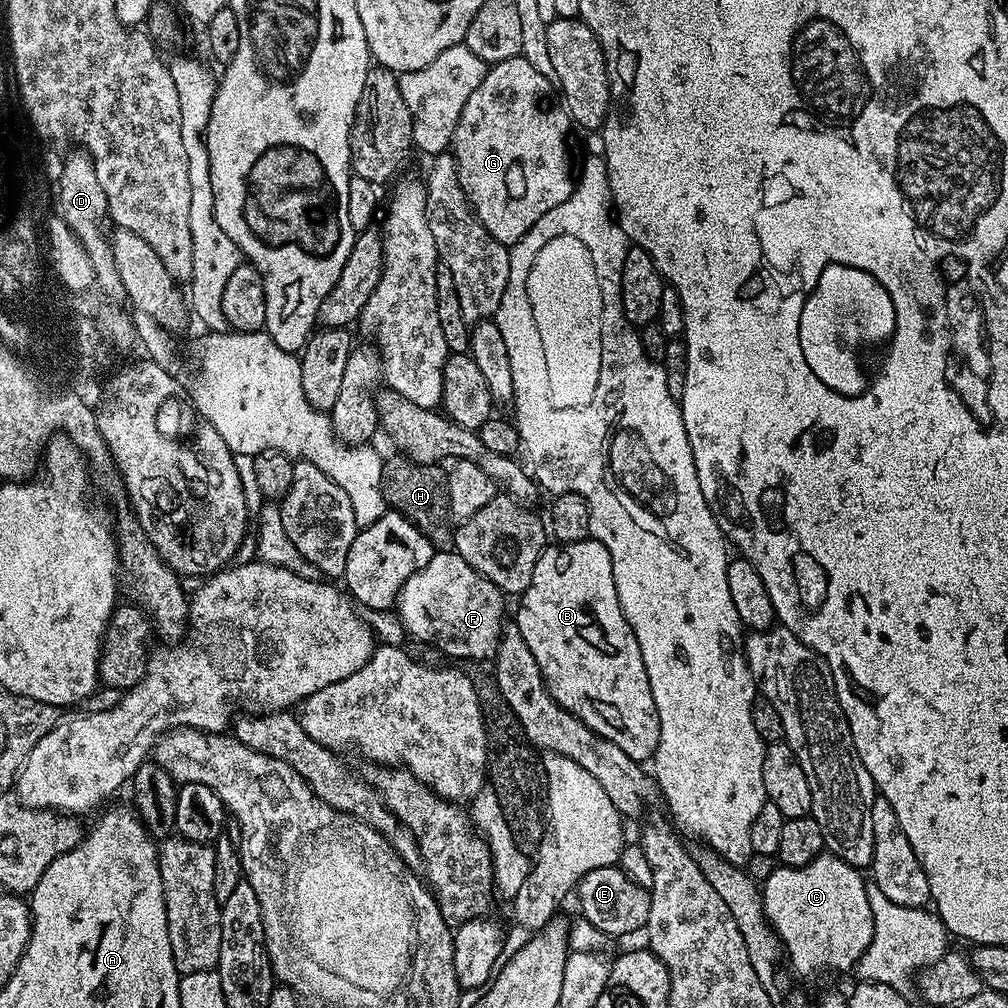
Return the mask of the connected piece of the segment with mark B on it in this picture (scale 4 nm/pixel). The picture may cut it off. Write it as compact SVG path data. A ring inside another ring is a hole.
M589 538L573 544L545 547L537 560L537 565L534 566L530 586L527 586L526 590L518 596L518 602L520 602L520 610L514 616L514 623L518 626L522 638L526 638L526 646L530 646L530 654L534 654L534 662L538 662L544 675L544 681L548 683L548 692L551 696L570 714L574 714L583 724L590 726L590 730L594 730L602 738L610 738L610 742L614 742L614 746L622 746L622 750L626 750L626 754L630 754L630 758L641 762L651 761L656 755L660 737L658 710L654 706L654 694L650 694L650 678L646 678L642 650L638 650L638 638L634 638L634 630L630 630L630 622L626 622L626 614L618 602L618 590L614 590L614 570L606 546L602 546L602 542Z

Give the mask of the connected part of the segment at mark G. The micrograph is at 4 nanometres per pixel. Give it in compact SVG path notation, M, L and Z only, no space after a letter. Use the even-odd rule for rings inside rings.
M522 55L506 58L491 65L485 71L482 82L466 106L462 106L462 118L452 135L450 151L456 158L456 169L462 190L482 226L498 242L509 246L517 244L554 206L566 202L574 187L574 164L568 161L568 128L570 117L552 97L553 81L550 81Z

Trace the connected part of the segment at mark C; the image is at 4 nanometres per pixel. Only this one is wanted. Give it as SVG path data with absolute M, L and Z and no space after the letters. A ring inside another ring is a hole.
M822 854L801 868L776 869L762 880L764 913L778 938L784 943L787 963L797 977L808 976L811 972L824 972L827 968L837 968L844 972L855 969L856 961L862 958L874 936L874 918L870 910L868 884L862 877L861 869L848 864L842 858Z

